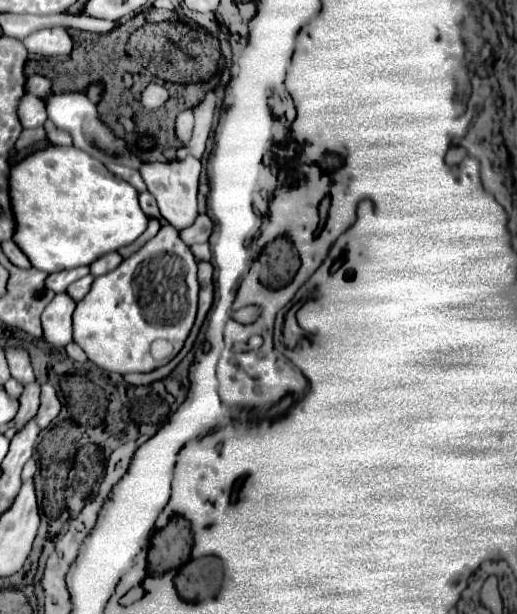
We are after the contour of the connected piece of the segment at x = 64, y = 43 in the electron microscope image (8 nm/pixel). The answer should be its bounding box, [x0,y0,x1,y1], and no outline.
[21,26,74,56]

